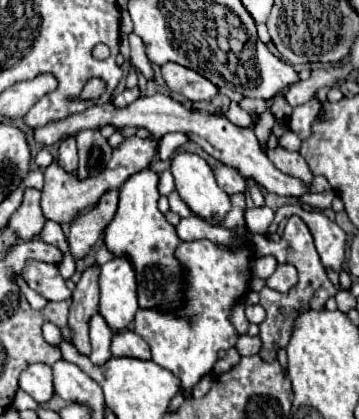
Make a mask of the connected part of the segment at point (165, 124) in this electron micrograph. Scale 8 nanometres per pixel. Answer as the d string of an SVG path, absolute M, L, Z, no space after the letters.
M155 94L155 96L141 96L139 100L135 100L133 104L125 106L125 108L115 108L111 102L103 104L103 106L91 106L81 114L73 114L61 122L51 122L43 128L35 128L35 140L41 142L43 146L51 146L53 142L61 140L63 136L75 136L79 130L85 128L101 128L105 124L111 124L115 128L125 128L125 126L135 126L135 128L147 128L153 136L161 138L169 132L183 132L187 134L187 138L195 144L199 144L207 154L211 154L215 160L229 164L233 168L237 168L245 178L255 178L259 182L259 186L267 188L269 192L277 192L281 196L303 196L307 192L327 192L333 190L331 184L323 178L323 176L315 176L313 182L305 184L301 178L283 174L281 170L277 170L273 166L273 162L261 152L259 148L259 140L253 134L253 126L247 128L239 128L235 124L231 124L227 118L215 118L215 116L203 116L199 112L187 110L181 102L163 96L163 94Z

